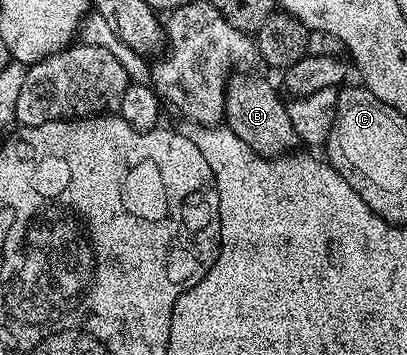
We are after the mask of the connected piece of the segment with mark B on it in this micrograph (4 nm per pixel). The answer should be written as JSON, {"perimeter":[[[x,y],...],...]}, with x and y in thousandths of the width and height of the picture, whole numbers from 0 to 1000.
{"perimeter":[[[575,206],[555,239],[555,282],[550,301],[553,355],[565,361],[609,420],[654,448],[678,448],[688,437],[720,428],[722,411],[735,411],[737,394],[727,363],[717,363],[717,341],[708,332],[708,307],[695,270],[673,259],[673,245],[654,223],[641,223],[624,206]]]}

